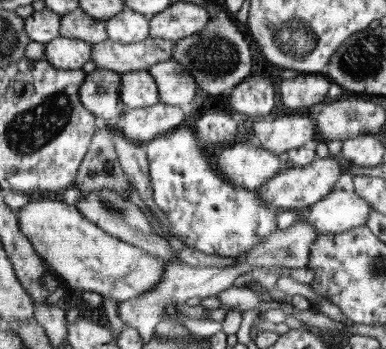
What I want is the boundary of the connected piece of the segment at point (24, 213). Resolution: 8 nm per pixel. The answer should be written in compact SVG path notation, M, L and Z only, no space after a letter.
M42 194L41 198L35 198L18 209L18 216L20 232L31 241L36 253L46 261L48 268L53 269L64 283L73 288L82 292L99 293L104 298L110 297L114 301L122 302L152 291L162 281L165 267L162 258L146 252L140 246L112 237L101 226L88 221L75 205L64 202L59 196Z

